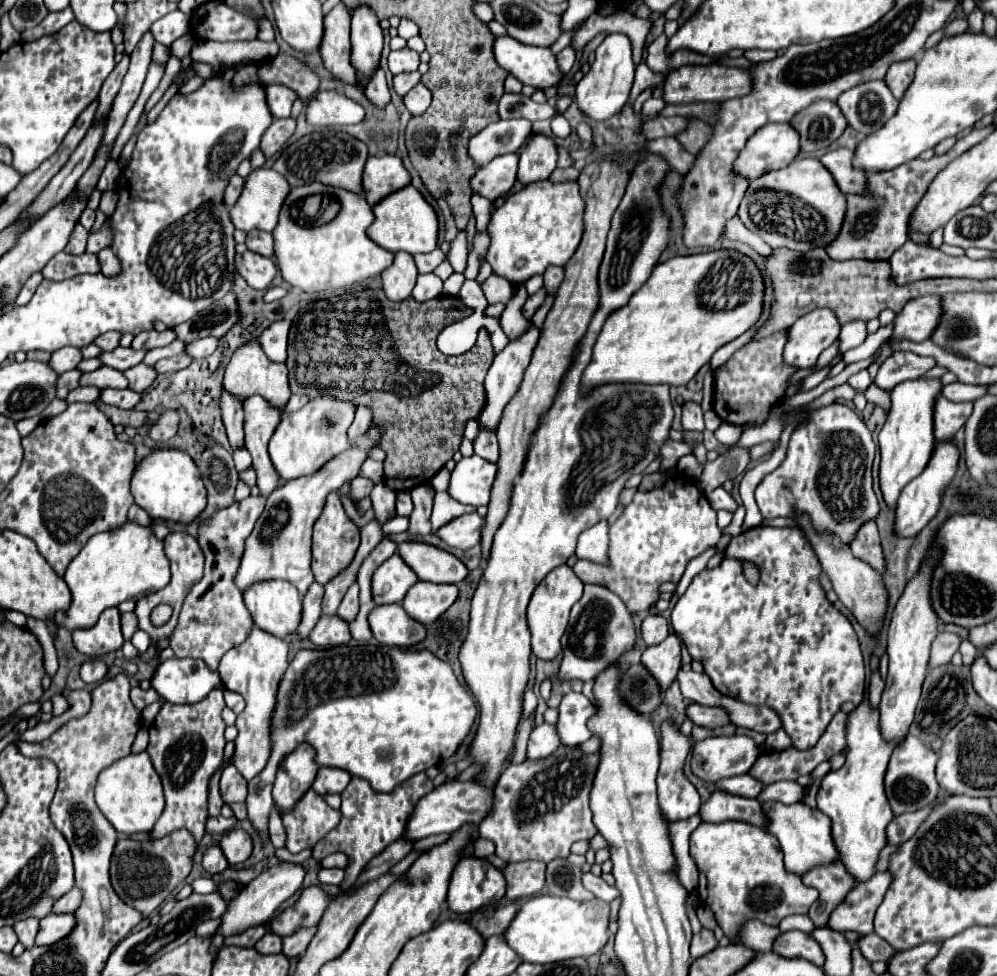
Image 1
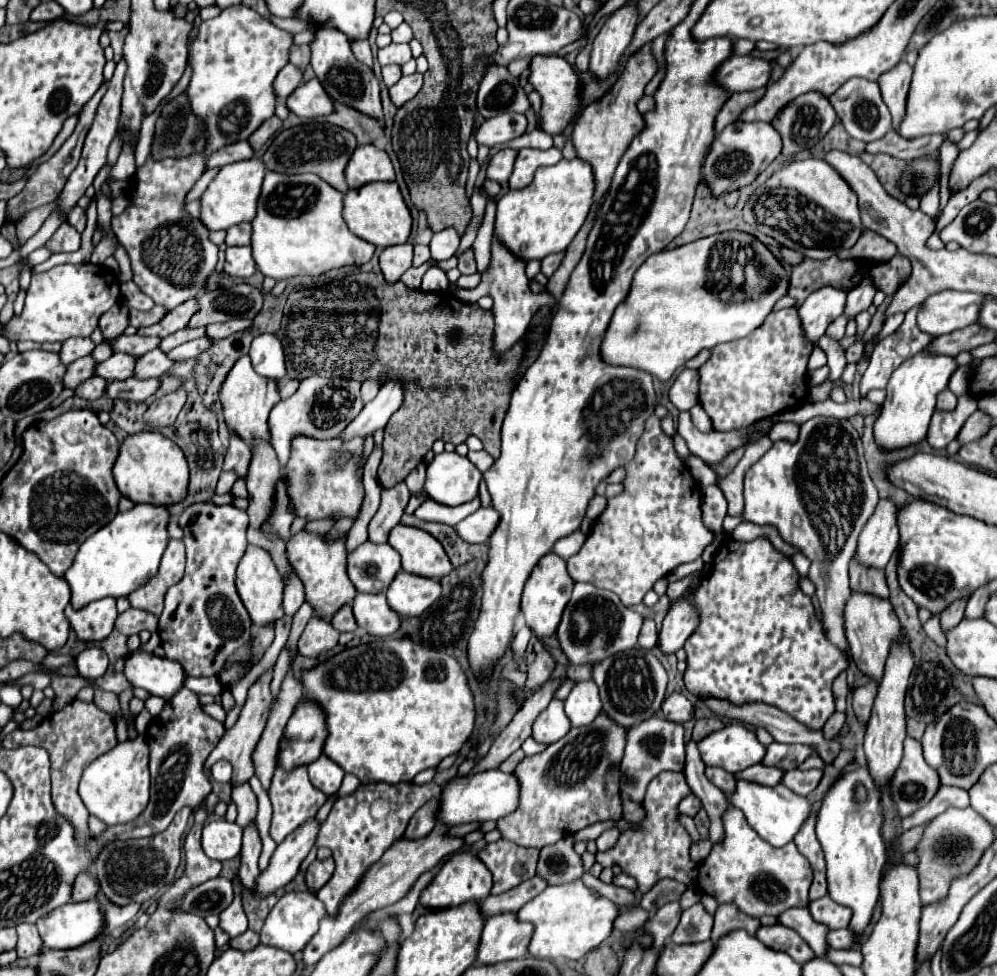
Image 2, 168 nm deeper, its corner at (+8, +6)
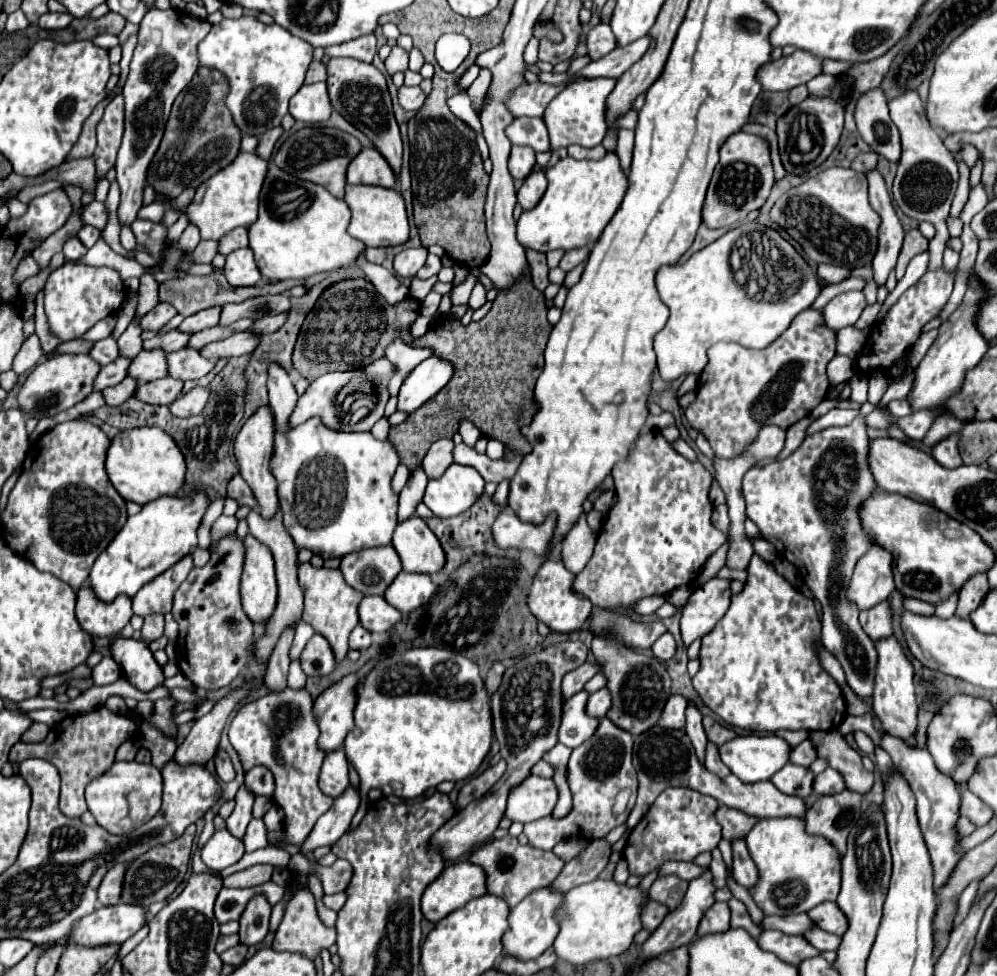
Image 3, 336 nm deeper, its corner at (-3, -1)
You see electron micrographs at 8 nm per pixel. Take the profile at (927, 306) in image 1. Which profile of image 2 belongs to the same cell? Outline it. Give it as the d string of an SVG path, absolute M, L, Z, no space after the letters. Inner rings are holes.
M939 291L923 301L917 313L917 325L921 331L935 337L951 333L955 329L973 325L977 321L981 295L963 291Z

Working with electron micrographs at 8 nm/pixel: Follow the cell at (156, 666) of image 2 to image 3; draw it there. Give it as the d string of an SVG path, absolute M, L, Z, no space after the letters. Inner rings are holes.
M114 638L110 644L112 658L124 670L124 678L142 692L162 686L164 674L154 660L148 644L134 638Z

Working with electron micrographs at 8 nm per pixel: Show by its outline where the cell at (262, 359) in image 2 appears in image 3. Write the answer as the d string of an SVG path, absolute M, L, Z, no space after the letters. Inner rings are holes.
M270 364L268 372L268 406L272 408L274 424L276 424L276 448L272 456L272 476L276 476L278 504L282 510L282 524L286 532L292 536L298 550L306 548L312 554L320 554L326 558L340 558L350 552L358 552L364 548L390 544L392 532L396 528L396 508L398 494L392 490L392 476L400 464L400 456L396 446L386 440L376 440L370 432L334 432L322 420L306 420L296 428L288 428L288 416L296 406L296 390L290 374L278 364Z

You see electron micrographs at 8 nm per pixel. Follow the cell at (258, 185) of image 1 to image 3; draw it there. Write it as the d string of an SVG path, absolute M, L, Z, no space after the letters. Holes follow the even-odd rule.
M240 152L236 156L236 160L232 164L228 164L228 168L216 172L216 176L210 176L210 180L204 182L206 184L206 192L204 192L202 200L198 204L192 202L184 210L188 222L198 226L202 240L220 240L220 236L224 236L232 228L250 226L256 220L258 194L260 194L266 170L268 170L268 162L266 160L262 160L256 154Z

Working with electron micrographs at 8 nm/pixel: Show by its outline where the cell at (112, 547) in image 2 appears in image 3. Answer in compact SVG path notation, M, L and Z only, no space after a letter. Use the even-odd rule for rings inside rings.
M196 490L186 498L162 496L152 504L144 504L134 516L128 516L124 528L116 534L108 552L102 552L90 572L90 586L100 600L112 602L118 594L134 596L152 578L166 572L192 548L198 546L198 528L210 500L204 490Z

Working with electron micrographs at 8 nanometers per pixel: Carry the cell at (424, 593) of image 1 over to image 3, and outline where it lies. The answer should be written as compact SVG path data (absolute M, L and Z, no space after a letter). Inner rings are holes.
M400 572L396 580L392 580L390 588L386 588L384 598L402 614L410 614L412 610L424 606L434 592L436 584L430 580L428 574Z

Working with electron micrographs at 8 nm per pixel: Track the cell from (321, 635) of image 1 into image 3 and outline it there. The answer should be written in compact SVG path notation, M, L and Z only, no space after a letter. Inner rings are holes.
M314 634L306 648L300 654L300 666L306 676L328 676L336 668L336 660L328 640L320 634Z

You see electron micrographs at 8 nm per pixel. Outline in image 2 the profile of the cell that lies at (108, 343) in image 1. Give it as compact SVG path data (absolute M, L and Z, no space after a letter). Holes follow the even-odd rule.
M115 305L99 319L99 329L105 339L115 339L123 333L123 329L129 325L127 319L127 305Z

